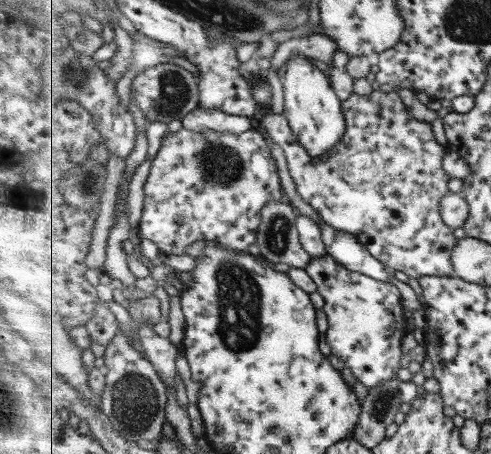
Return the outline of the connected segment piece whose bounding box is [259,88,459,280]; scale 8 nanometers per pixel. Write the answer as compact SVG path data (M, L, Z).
M386 88L373 91L369 96L354 94L342 105L348 126L346 134L337 146L320 157L311 156L283 112L271 113L259 120L268 137L283 148L297 193L319 212L323 221L342 234L355 235L360 244L367 245L373 256L395 271L405 272L407 276L418 280L423 276L457 277L452 256L459 239L455 236L454 228L445 224L441 217L442 201L452 194L449 189L451 176L443 168L448 145L439 144L431 122L415 120L409 114L409 108L396 90Z

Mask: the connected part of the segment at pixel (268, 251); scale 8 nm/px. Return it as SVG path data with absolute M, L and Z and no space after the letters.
M287 202L271 203L263 212L263 222L257 232L255 250L272 263L283 262L289 267L305 269L311 264L309 254L301 244L297 228L299 213Z

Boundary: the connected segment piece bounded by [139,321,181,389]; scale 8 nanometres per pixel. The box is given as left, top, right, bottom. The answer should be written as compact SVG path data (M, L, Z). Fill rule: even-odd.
M143 322L139 336L145 356L155 365L157 373L162 378L161 381L166 386L175 389L175 373L177 372L175 358L181 349L173 345L169 338L164 338L155 332L155 324L151 324L151 322Z

